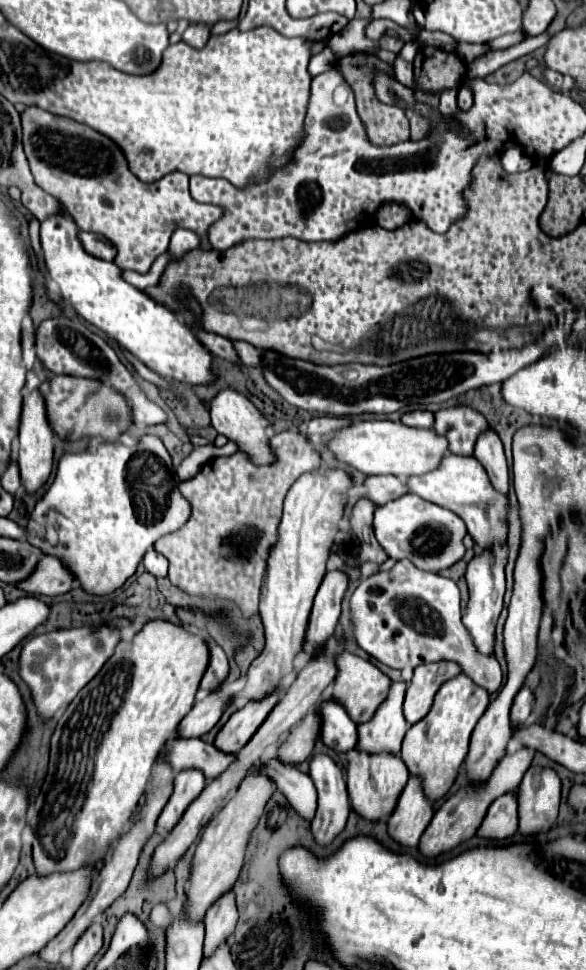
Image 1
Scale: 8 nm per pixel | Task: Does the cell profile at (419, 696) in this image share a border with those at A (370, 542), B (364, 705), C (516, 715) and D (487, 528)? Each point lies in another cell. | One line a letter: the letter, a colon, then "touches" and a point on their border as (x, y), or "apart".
A: apart
B: apart
C: apart
D: apart

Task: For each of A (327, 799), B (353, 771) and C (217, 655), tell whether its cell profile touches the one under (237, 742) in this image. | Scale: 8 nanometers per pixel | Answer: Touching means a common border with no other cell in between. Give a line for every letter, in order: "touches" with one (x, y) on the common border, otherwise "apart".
A: apart
B: apart
C: apart

